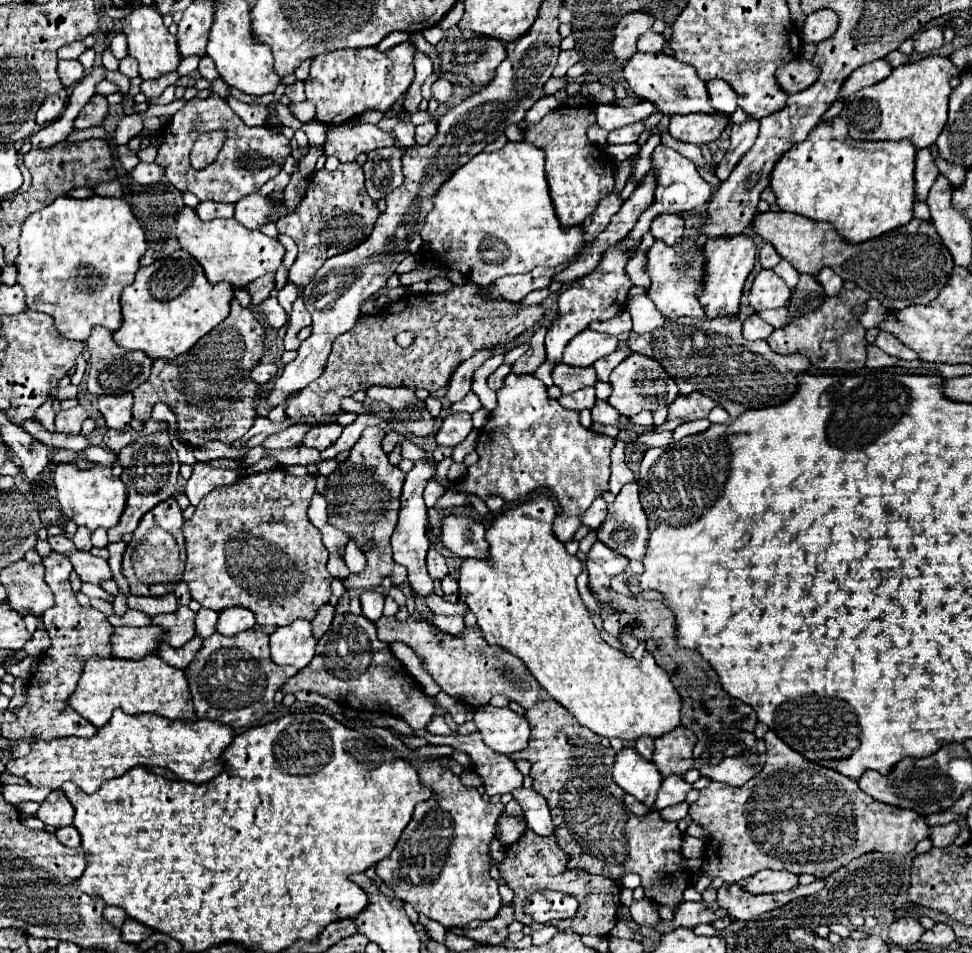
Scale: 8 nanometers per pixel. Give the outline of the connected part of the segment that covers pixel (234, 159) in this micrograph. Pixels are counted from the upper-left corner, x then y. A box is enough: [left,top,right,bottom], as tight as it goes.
[156,94,292,202]

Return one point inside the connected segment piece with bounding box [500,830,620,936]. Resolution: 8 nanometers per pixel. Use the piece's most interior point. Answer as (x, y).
(534, 861)

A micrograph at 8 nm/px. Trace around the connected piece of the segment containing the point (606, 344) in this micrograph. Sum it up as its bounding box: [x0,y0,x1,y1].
[562,330,618,366]

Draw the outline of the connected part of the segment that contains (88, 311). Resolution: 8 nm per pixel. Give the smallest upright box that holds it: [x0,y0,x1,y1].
[16,196,146,342]

